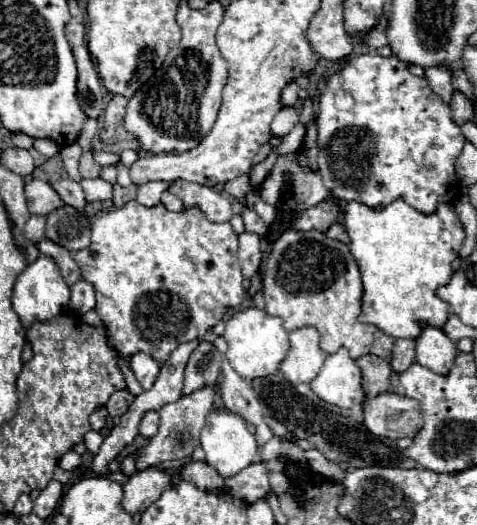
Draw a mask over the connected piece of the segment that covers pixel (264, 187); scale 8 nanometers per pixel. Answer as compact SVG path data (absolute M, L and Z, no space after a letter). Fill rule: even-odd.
M295 154L277 158L273 172L259 186L259 192L265 202L291 212L313 208L329 196L329 190L323 186L319 172L313 172L311 168L301 168ZM287 184L293 188L293 196L285 200L285 204L281 204L281 192Z

